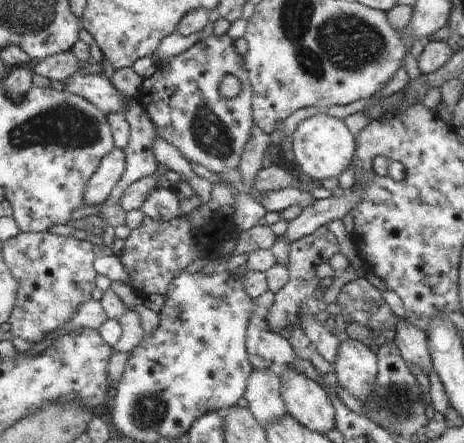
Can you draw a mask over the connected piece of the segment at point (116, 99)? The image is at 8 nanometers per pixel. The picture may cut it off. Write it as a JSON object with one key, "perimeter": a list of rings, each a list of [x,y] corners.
{"perimeter":[[[81,69],[65,81],[64,90],[69,90],[73,94],[81,94],[85,100],[89,100],[105,115],[111,112],[117,112],[117,114],[126,112],[122,98],[112,86],[110,79],[99,74],[83,74],[82,76],[80,71]]]}

